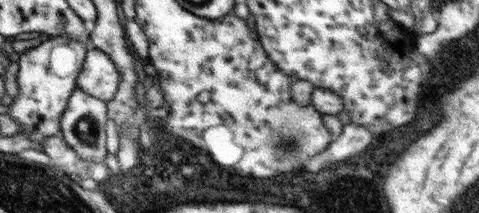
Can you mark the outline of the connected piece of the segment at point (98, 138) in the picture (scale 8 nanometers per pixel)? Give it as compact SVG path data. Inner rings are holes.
M78 88L63 115L67 142L88 161L108 159L109 102Z

